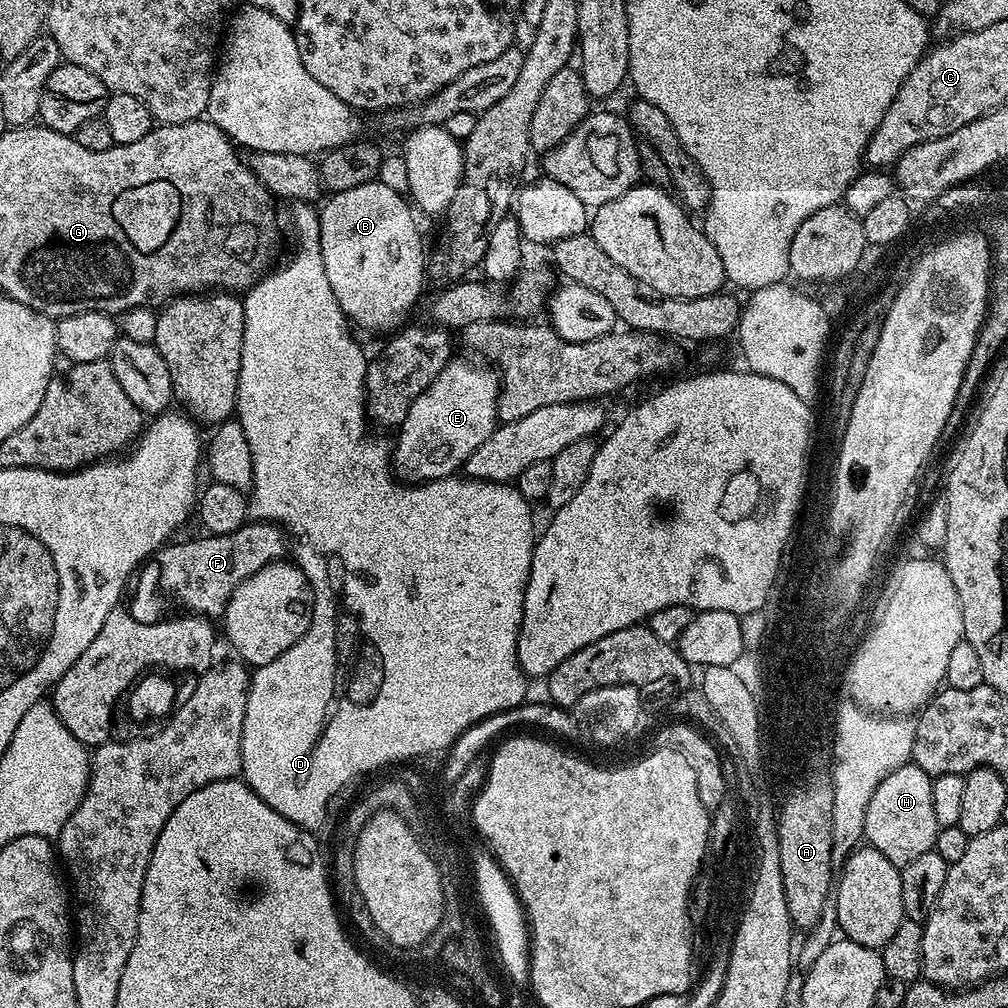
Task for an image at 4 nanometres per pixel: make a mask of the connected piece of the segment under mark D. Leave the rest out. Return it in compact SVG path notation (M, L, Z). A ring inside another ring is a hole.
M296 202L291 205L291 208L292 228L296 231L296 253L293 254L292 260L286 261L281 268L279 266L273 267L271 271L261 276L258 283L253 284L242 296L244 302L244 341L242 342L242 366L240 367L240 377L238 378L238 398L236 399L234 416L235 419L239 420L242 430L246 434L248 453L252 456L252 487L248 496L249 517L256 522L275 522L284 529L285 533L290 537L291 547L292 544L296 547L294 563L304 571L306 578L311 582L316 601L314 602L312 621L306 630L306 634L302 634L302 638L298 638L298 642L294 642L294 646L290 646L290 650L278 654L278 658L274 658L274 662L266 662L251 673L248 686L248 709L246 710L244 733L242 734L242 779L244 783L250 785L256 791L258 798L262 798L262 802L266 802L266 806L278 810L278 814L282 814L282 818L294 822L299 828L304 828L308 832L316 834L319 833L318 830L323 826L324 820L327 821L329 819L327 812L328 801L334 797L334 794L338 793L338 790L342 789L342 786L346 785L348 777L352 776L353 773L359 772L361 769L372 768L373 765L380 764L380 761L391 760L392 757L401 757L405 762L408 762L412 760L411 756L424 756L427 752L442 751L441 753L443 753L455 743L456 739L468 727L474 726L479 720L486 719L490 715L497 715L499 712L510 711L511 708L516 708L525 703L526 698L524 698L524 695L528 692L530 680L520 669L516 643L518 642L520 623L524 613L524 595L530 578L532 555L536 549L538 527L536 528L535 522L532 521L533 505L511 483L499 484L489 480L474 480L465 478L460 474L453 474L441 480L426 480L418 484L401 482L397 479L394 475L394 448L390 443L389 437L387 440L384 436L371 436L368 433L370 421L366 415L364 383L368 373L369 357L367 355L364 356L359 342L352 337L351 330L353 331L353 329L349 327L350 321L338 306L338 298L334 298L334 290L330 290L330 281L326 278L326 266L322 262L322 250L320 249L320 213L312 204Z

